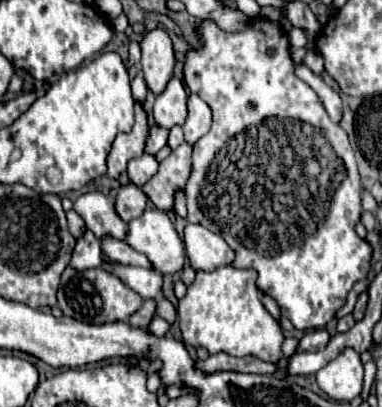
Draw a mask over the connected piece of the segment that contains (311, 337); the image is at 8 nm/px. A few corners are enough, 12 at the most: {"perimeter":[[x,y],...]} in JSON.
{"perimeter":[[325,329],[305,333],[299,351],[323,351],[331,335]]}

